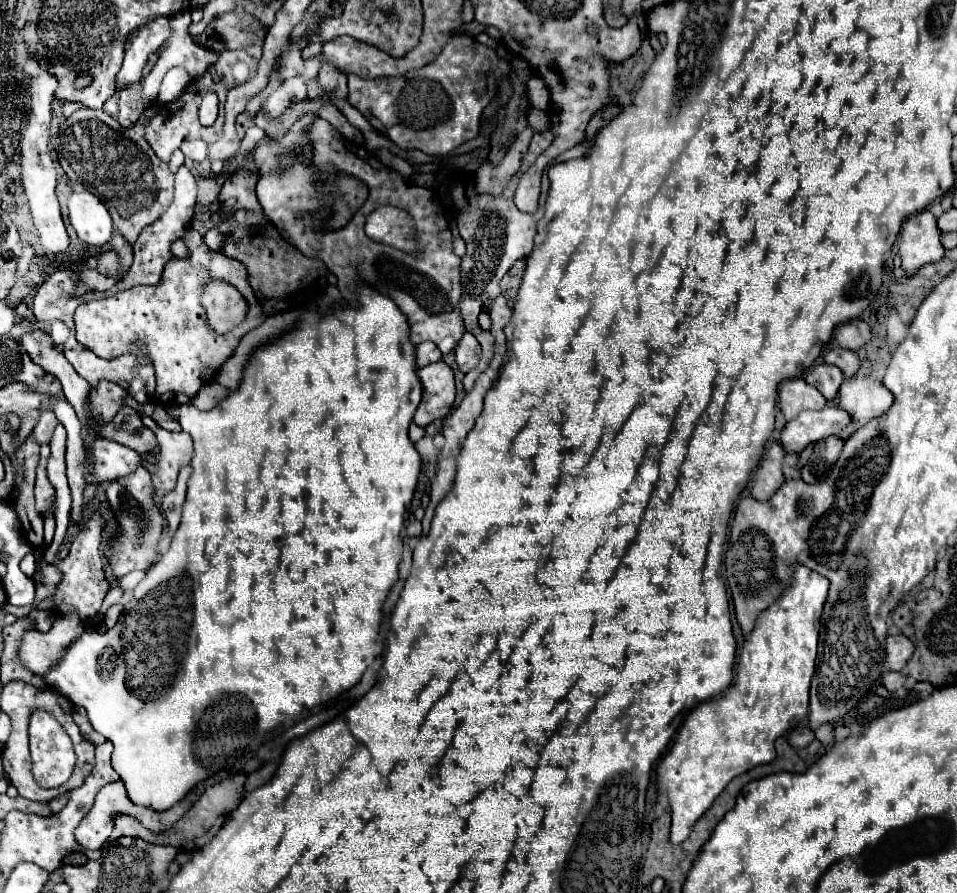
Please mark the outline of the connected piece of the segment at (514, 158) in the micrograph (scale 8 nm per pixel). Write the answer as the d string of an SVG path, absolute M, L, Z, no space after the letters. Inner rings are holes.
M528 126L524 132L520 132L514 142L510 144L504 160L500 164L494 162L484 162L478 172L476 172L476 180L478 180L478 192L492 192L492 194L500 194L504 184L508 184L508 180L518 172L520 168L520 160L524 156L524 152L528 150L528 144L534 136L534 130Z

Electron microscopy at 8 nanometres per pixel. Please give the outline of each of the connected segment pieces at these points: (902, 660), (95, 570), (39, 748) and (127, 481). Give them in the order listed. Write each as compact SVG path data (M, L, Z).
M902 634L888 636L886 638L886 664L888 664L888 670L900 672L906 666L912 652L914 652L914 644L906 636L902 636Z
M92 512L90 518L84 522L82 530L74 536L70 546L70 556L66 560L58 560L56 568L62 572L62 580L52 596L54 600L54 612L56 614L70 614L76 612L84 626L92 626L94 618L98 616L102 608L102 600L110 590L110 582L106 580L102 560L100 560L100 538L102 530L106 528L106 520L100 512Z
M42 710L32 714L28 733L32 773L37 784L42 788L62 786L72 776L74 766L76 766L76 754L74 754L74 746L72 746L70 736L48 712L42 712Z
M138 466L132 474L104 482L104 490L108 496L108 502L116 514L116 520L120 524L120 538L112 544L112 548L106 552L106 558L118 578L132 570L148 570L156 550L158 550L158 540L164 530L164 518L160 510L154 504L152 498L152 480L150 472L144 466Z

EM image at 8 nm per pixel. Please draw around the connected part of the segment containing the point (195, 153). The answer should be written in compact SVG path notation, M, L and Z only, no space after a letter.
M192 140L192 142L182 144L182 152L184 152L184 156L192 158L194 162L202 162L208 158L208 146L204 140Z

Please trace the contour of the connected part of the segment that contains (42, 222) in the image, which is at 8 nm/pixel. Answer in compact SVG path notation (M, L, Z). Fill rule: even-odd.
M42 68L42 72L32 79L28 85L30 94L30 114L28 114L28 124L22 132L20 138L20 170L22 170L22 184L26 188L26 196L30 200L30 214L38 232L38 242L46 254L60 254L66 252L70 246L70 238L60 214L60 206L56 200L56 170L54 162L50 156L50 120L52 120L52 110L50 102L54 98L56 90L56 78Z

